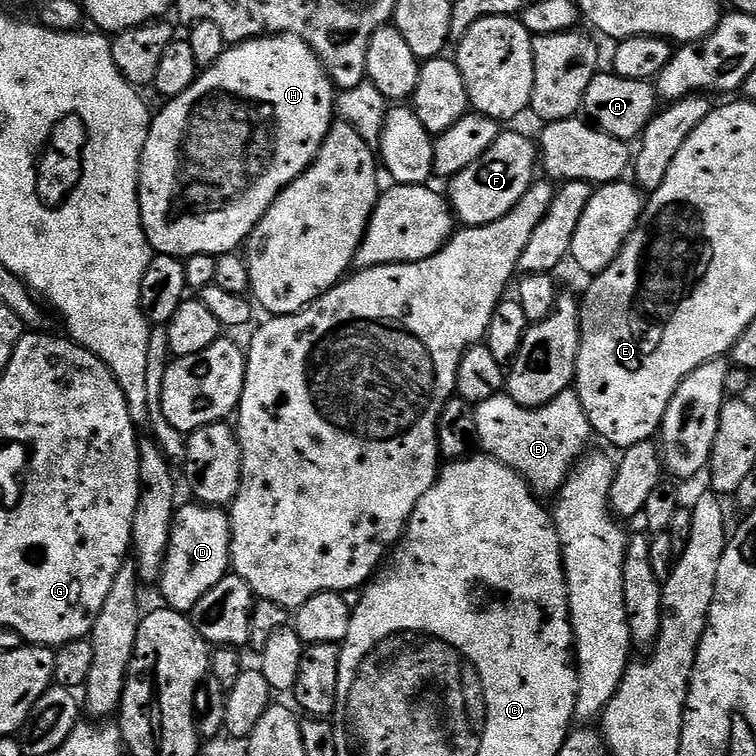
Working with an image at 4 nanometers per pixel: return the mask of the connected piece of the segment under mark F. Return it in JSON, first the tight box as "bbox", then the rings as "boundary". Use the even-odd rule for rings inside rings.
{"bbox":[446,131,538,228],"boundary":[[[501,131],[494,146],[490,146],[474,166],[466,166],[466,170],[451,177],[449,184],[452,185],[446,196],[455,219],[469,228],[483,228],[490,222],[498,222],[514,211],[517,202],[530,191],[537,179],[536,168],[538,172],[537,141],[520,132]]]}

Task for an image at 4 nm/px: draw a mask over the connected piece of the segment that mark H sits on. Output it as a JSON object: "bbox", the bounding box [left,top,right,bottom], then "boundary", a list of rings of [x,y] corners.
{"bbox":[140,36,334,258],"boundary":[[[261,36],[258,40],[246,40],[225,47],[222,58],[197,75],[196,80],[182,94],[171,97],[160,113],[150,120],[144,153],[140,159],[140,213],[144,223],[144,233],[153,253],[162,256],[187,258],[198,254],[218,257],[228,252],[236,252],[247,241],[256,224],[270,210],[278,194],[290,186],[316,160],[318,150],[334,123],[334,85],[324,63],[314,54],[314,50],[297,36]]]}

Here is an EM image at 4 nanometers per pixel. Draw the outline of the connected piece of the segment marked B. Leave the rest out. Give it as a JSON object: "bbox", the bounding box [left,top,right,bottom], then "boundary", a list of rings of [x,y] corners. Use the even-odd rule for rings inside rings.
{"bbox":[475,388,594,498],"boundary":[[[572,388],[538,409],[522,407],[504,392],[478,404],[475,409],[477,441],[483,453],[514,469],[540,498],[559,493],[594,434],[580,396]]]}

